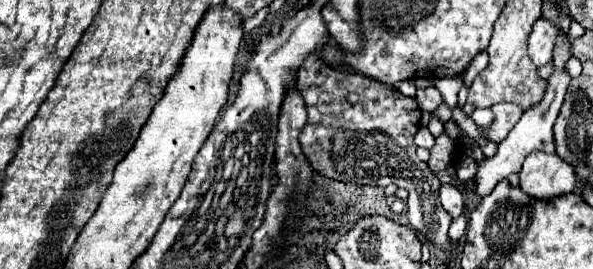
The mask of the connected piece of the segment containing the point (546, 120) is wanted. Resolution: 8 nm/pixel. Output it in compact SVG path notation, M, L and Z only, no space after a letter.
M559 32L557 36L557 46L555 46L555 54L553 54L553 64L555 64L555 72L553 76L549 78L549 88L547 88L547 96L543 100L543 104L537 104L535 108L529 108L521 120L515 124L515 128L509 132L509 136L499 144L497 148L497 154L491 156L491 158L483 158L479 162L479 168L477 168L477 174L475 174L475 196L483 198L483 196L489 196L493 192L493 188L497 186L497 182L505 180L509 174L513 172L519 172L521 166L523 166L523 160L525 156L529 156L531 152L537 152L537 150L543 150L543 152L555 152L555 146L553 146L553 124L555 124L555 118L559 116L559 108L563 104L563 96L565 96L565 90L567 90L567 84L569 84L569 74L565 72L565 62L571 58L569 54L569 38L563 36Z

